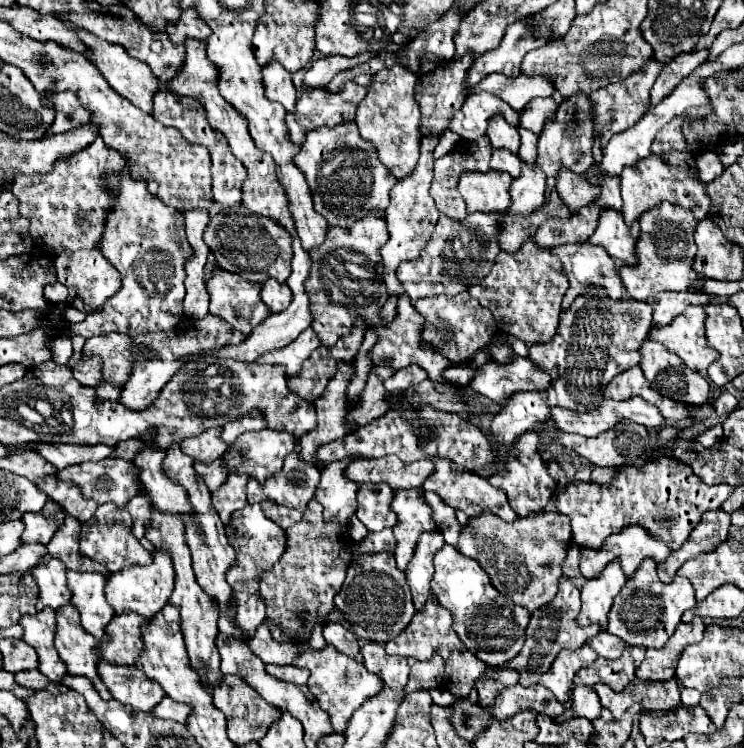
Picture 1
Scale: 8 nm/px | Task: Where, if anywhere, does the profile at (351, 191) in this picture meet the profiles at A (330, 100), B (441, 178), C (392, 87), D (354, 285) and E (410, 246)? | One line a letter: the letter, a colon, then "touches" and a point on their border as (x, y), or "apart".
A: touches (322, 127)
B: apart
C: touches (375, 150)
D: touches (372, 210)
E: touches (388, 196)

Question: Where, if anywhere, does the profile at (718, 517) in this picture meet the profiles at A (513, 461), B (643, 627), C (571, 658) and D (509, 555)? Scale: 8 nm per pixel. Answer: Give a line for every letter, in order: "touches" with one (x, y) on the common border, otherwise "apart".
A: apart
B: touches (659, 577)
C: apart
D: apart

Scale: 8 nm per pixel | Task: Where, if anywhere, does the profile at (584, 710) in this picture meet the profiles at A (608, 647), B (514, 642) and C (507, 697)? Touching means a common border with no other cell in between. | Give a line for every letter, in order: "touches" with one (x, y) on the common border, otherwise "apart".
A: apart
B: apart
C: touches (566, 709)

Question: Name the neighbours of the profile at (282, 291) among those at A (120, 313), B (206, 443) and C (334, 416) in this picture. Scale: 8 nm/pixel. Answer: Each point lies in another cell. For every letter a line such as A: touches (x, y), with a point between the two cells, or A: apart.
A: apart
B: apart
C: apart

